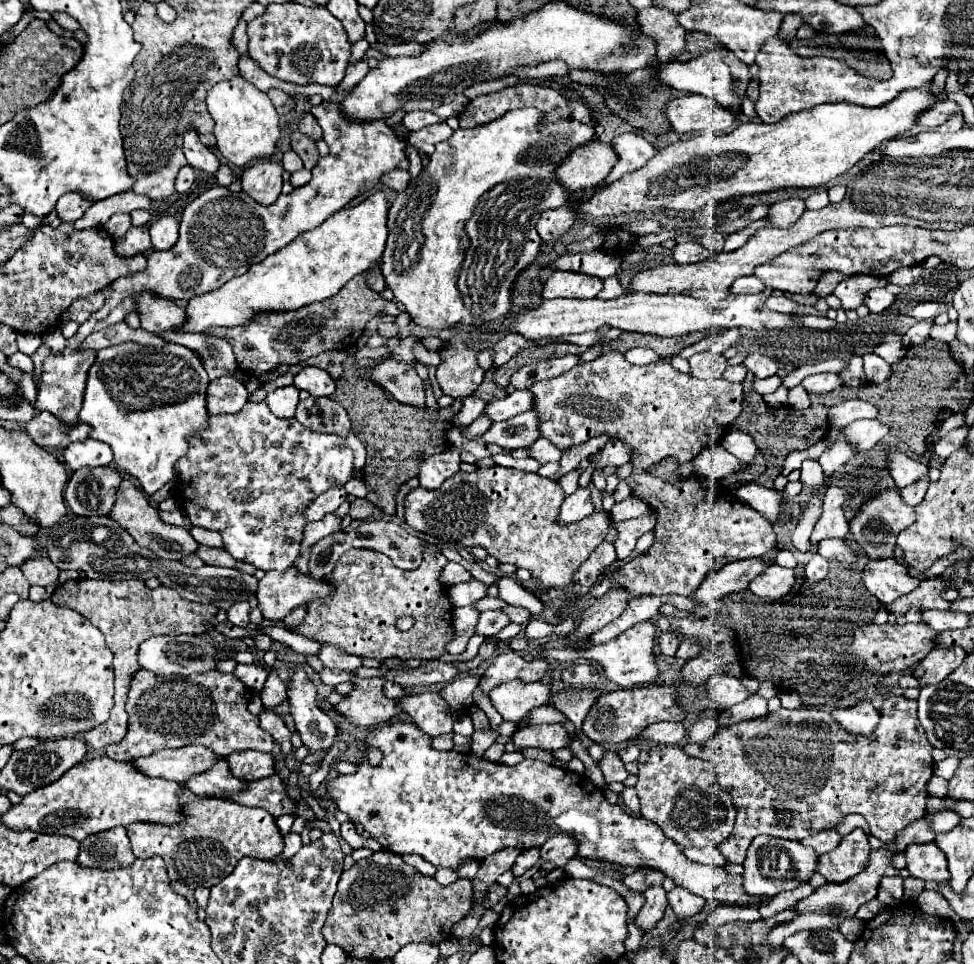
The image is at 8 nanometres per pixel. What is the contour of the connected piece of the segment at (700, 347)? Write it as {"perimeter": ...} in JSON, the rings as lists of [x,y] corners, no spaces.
{"perimeter":[[[723,330],[723,332],[719,332],[719,334],[711,334],[711,336],[707,336],[707,338],[703,338],[701,342],[697,342],[697,344],[693,344],[693,346],[681,350],[679,356],[681,356],[681,358],[691,358],[693,354],[703,352],[703,350],[725,352],[727,348],[731,348],[731,346],[737,344],[739,336],[741,336],[739,330]]]}

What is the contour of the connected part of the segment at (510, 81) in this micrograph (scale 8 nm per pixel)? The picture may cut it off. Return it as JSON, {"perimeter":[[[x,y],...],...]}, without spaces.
{"perimeter":[[[505,76],[505,78],[499,78],[499,80],[485,80],[485,82],[479,82],[479,84],[469,86],[469,88],[465,90],[465,96],[473,100],[473,98],[477,98],[477,96],[481,96],[481,94],[497,92],[497,90],[501,90],[501,88],[515,86],[515,84],[519,84],[519,82],[521,82],[521,78],[517,78],[517,76]]]}

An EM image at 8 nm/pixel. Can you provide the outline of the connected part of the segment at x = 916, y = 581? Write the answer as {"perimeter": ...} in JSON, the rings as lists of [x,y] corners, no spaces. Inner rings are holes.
{"perimeter":[[[895,558],[869,560],[863,568],[863,584],[881,604],[895,602],[903,594],[913,592],[921,582],[921,578],[913,578]]]}

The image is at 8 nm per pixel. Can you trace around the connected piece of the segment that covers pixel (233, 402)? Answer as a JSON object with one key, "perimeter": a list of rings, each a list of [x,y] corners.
{"perimeter":[[[221,376],[209,384],[209,414],[235,414],[249,400],[245,384],[231,376]]]}

